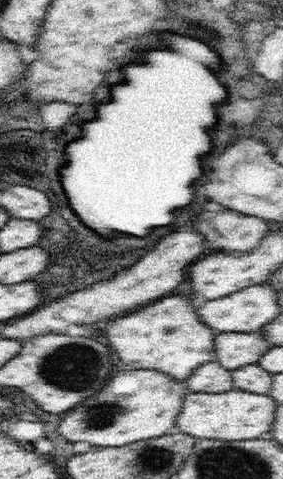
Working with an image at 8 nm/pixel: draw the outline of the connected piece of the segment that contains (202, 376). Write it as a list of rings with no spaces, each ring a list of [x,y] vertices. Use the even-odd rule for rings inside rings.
[[[217,362],[203,364],[184,383],[192,393],[227,392],[234,388],[230,371]]]

